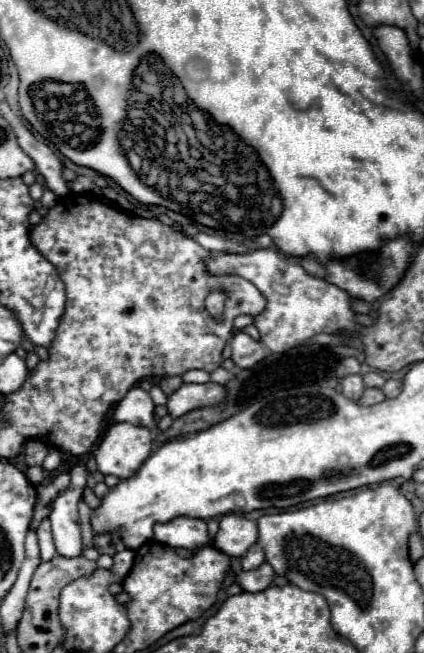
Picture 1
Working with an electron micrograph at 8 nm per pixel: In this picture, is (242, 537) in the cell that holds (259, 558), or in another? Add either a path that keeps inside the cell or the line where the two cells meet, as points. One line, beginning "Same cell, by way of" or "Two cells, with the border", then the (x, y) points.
Two cells, with the border (240, 561), (242, 557), (247, 553), (247, 550), (249, 550), (249, 548), (253, 546), (253, 544), (257, 543)

